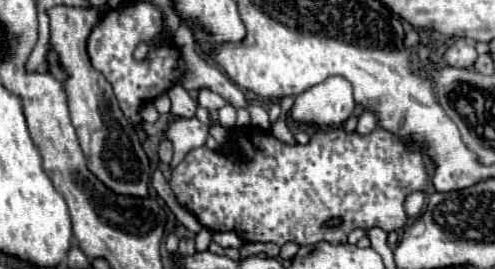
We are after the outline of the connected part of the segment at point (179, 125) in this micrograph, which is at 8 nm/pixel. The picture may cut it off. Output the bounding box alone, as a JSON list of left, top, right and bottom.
[164,118,208,168]

